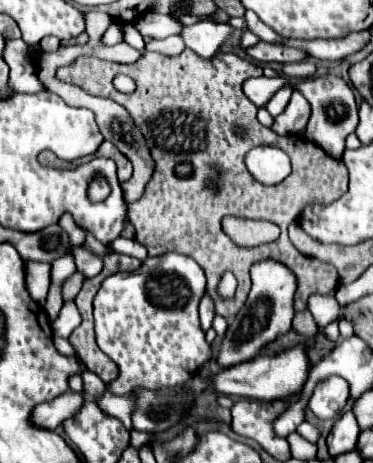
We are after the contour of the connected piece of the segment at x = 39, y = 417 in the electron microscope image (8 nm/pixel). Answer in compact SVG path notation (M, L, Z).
M66 391L64 395L46 401L42 405L38 405L32 413L32 421L36 425L42 425L44 429L56 429L62 425L62 421L74 417L84 405L84 393L74 393L74 391Z

